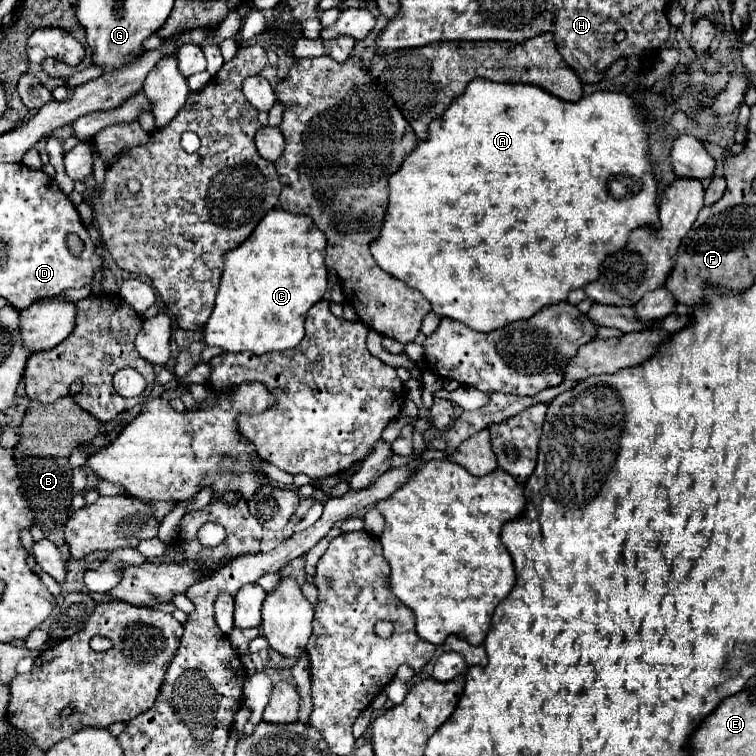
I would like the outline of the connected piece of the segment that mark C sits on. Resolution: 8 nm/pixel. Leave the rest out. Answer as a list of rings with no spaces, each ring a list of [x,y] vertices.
[[[274,208],[238,248],[224,254],[224,272],[212,316],[202,330],[202,342],[208,346],[218,346],[226,352],[248,350],[252,354],[294,348],[304,338],[304,320],[308,310],[322,300],[328,286],[324,255],[326,244],[326,236],[312,224],[308,216],[296,216]]]

